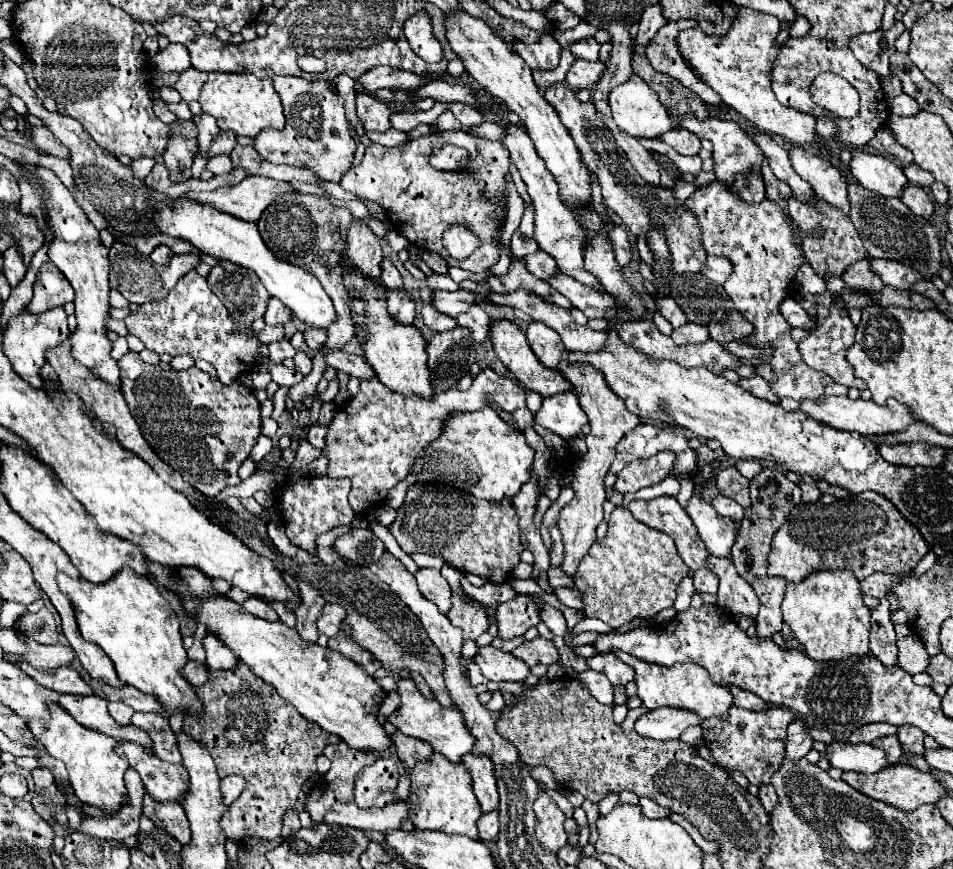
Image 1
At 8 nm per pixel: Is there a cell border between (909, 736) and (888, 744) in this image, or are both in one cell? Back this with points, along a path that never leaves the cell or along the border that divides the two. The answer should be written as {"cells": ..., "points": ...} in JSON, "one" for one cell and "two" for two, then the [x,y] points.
{"cells":"two","points":[[897,734],[897,737],[899,738],[902,747],[902,755],[900,756],[898,762]]}

